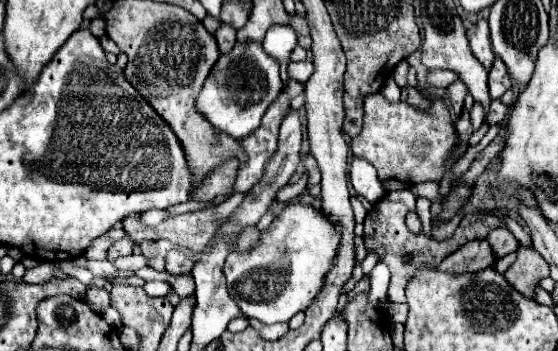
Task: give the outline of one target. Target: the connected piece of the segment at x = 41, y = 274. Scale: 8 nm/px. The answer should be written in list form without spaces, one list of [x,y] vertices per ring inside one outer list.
[[[41,262],[32,269],[27,269],[22,280],[29,284],[39,284],[53,278],[57,268],[53,263]]]

